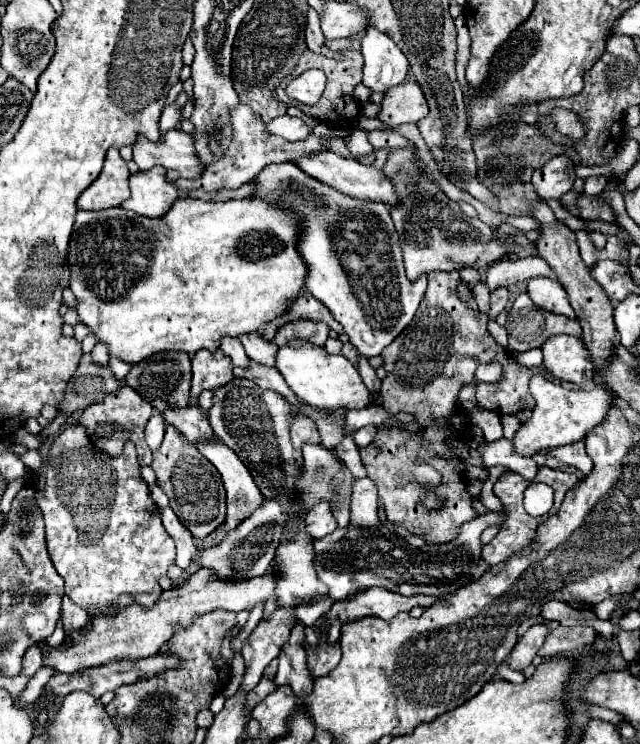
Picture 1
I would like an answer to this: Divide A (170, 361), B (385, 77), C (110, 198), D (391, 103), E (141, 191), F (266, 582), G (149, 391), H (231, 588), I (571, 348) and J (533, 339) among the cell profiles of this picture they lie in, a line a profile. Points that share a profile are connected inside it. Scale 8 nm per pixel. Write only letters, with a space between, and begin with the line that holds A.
A G
B
C
D
E
F H
I
J

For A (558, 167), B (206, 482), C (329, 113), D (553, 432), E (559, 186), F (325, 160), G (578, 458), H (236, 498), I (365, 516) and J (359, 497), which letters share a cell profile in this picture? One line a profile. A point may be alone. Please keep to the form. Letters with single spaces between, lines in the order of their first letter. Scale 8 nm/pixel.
A E
B
C
D
F
G
H
I J

